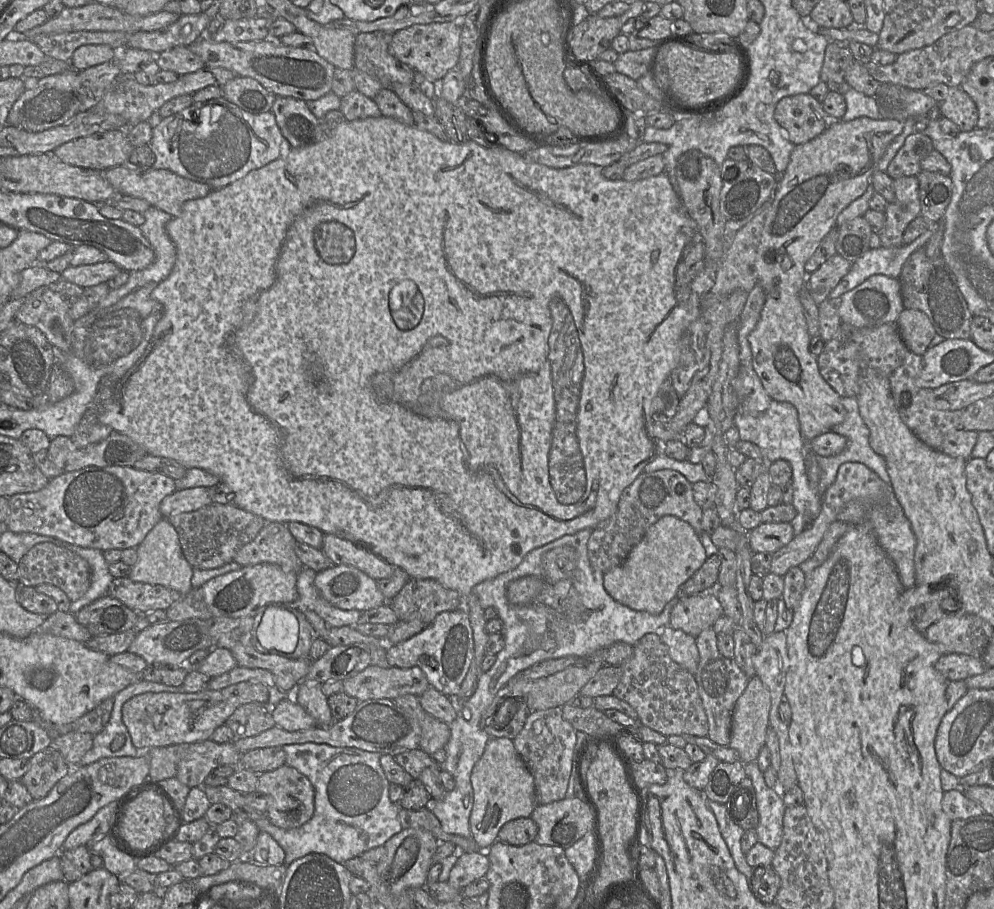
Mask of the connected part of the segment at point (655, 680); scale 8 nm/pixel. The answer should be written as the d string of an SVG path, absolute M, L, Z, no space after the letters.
M657 633L644 635L634 646L633 654L622 664L622 676L613 695L635 709L640 722L663 734L708 735L708 719L694 675L674 662Z

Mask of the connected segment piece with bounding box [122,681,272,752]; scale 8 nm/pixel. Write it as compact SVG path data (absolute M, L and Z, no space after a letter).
M240 682L221 690L205 689L195 693L185 692L148 692L136 695L123 704L122 721L130 734L133 745L140 752L153 747L164 747L174 744L192 744L210 739L212 733L225 724L231 714L241 705L251 702L268 705L270 691L261 682Z

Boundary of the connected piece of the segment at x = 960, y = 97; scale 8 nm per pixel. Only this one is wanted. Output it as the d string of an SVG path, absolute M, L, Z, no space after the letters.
M960 87L950 88L947 98L939 104L941 115L955 123L960 131L977 127L978 110L971 97Z

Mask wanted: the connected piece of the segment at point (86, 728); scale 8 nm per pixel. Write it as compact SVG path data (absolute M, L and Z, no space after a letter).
M113 698L106 699L95 709L86 713L76 721L65 725L54 725L52 723L45 722L41 719L39 713L34 709L32 709L32 720L40 724L40 726L48 732L52 740L53 737L58 737L59 735L68 732L90 733L91 735L95 736L101 732L109 722L113 703Z

